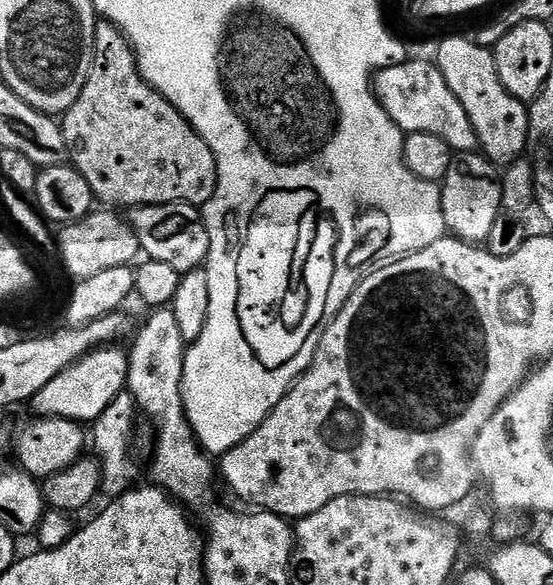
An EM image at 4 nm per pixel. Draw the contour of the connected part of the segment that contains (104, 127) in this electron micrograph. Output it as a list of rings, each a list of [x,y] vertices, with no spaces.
[[[99,21],[94,29],[92,68],[88,80],[72,108],[61,115],[60,125],[69,165],[75,166],[88,180],[95,199],[110,208],[137,208],[187,202],[203,207],[214,194],[218,169],[212,148],[192,129],[185,116],[158,90],[153,90],[138,71],[138,61],[130,41],[111,22]]]

